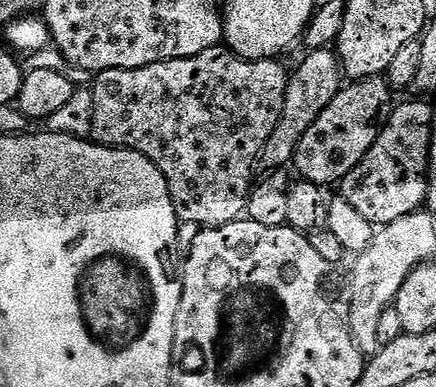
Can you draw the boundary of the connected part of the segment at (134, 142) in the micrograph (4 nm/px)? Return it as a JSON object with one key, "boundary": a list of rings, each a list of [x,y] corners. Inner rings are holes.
{"boundary":[[[220,45],[213,49],[205,49],[205,53],[197,53],[197,57],[189,57],[188,59],[161,61],[157,65],[145,65],[141,69],[109,69],[98,72],[94,76],[91,87],[93,93],[93,129],[90,138],[104,147],[141,153],[150,163],[157,165],[157,169],[163,174],[167,182],[169,197],[173,201],[173,209],[180,224],[192,223],[192,228],[195,229],[229,225],[233,221],[244,218],[247,199],[251,196],[253,180],[256,178],[255,163],[257,167],[265,149],[265,141],[269,141],[273,129],[277,129],[277,121],[281,121],[281,109],[285,105],[285,89],[287,88],[289,71],[288,68],[283,68],[279,62],[278,58],[243,59],[226,46]]]}

